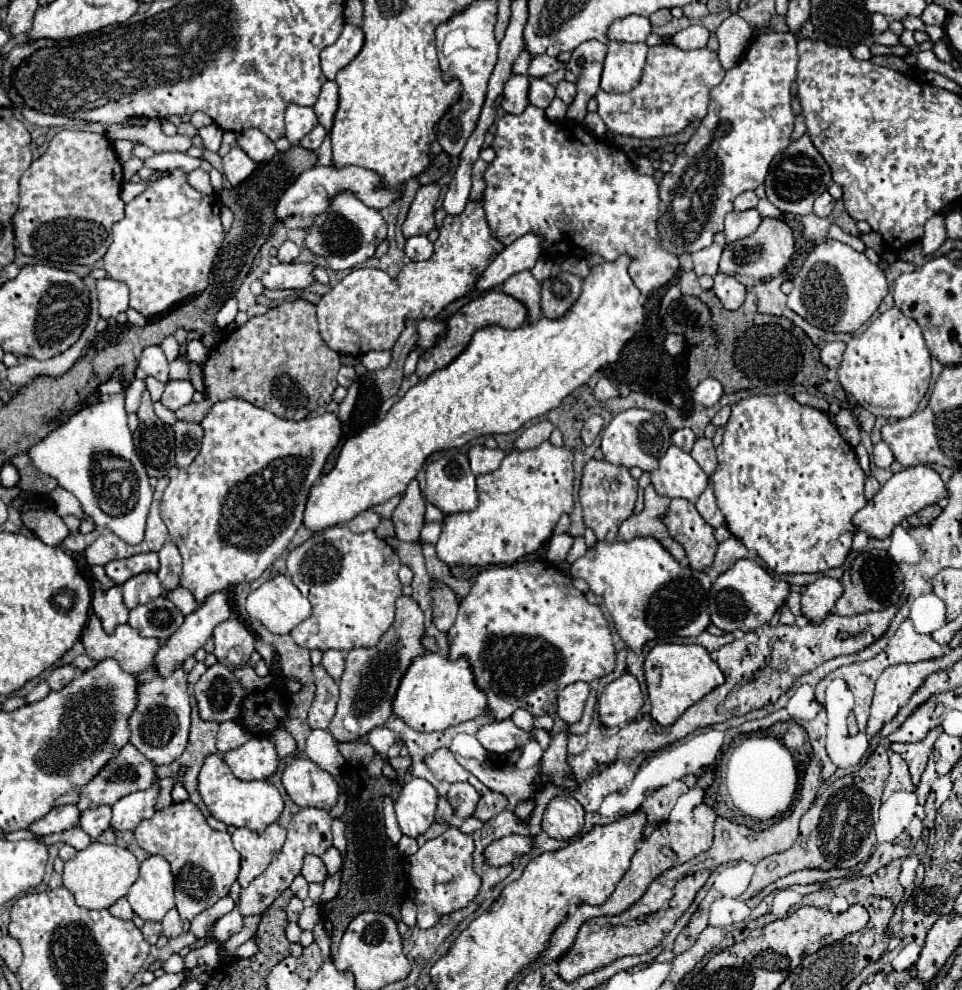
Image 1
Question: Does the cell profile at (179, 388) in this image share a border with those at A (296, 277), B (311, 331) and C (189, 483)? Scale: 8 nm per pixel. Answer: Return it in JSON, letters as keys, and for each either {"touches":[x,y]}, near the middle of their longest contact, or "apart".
{"A":"apart","B":{"touches":[183,405]},"C":"apart"}

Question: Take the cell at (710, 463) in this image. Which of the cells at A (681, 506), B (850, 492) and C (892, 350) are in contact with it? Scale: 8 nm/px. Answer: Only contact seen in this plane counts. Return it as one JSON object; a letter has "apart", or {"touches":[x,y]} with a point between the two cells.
{"A":"apart","B":{"touches":[717,461]},"C":"apart"}

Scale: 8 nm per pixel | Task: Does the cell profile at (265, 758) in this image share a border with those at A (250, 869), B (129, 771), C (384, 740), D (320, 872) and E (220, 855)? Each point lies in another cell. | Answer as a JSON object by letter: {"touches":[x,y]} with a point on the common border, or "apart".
{"A":"apart","B":"apart","C":"apart","D":"apart","E":"apart"}

